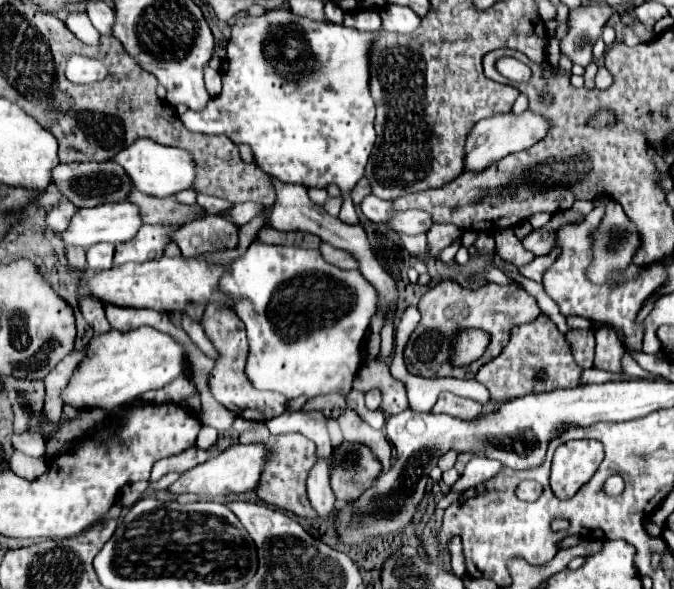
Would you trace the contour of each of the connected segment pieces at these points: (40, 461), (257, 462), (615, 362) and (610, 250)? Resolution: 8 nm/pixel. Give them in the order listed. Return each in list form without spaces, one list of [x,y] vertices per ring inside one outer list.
[[[15,450],[15,454],[11,456],[11,470],[25,478],[25,480],[35,480],[39,478],[41,474],[47,472],[47,466],[49,466],[49,460],[47,456],[41,456],[41,458],[31,458],[31,456],[25,456],[21,452]]]
[[[235,444],[227,450],[223,450],[219,456],[195,466],[193,470],[187,470],[181,474],[181,478],[169,486],[171,494],[185,494],[193,492],[199,496],[209,498],[223,498],[227,494],[239,494],[247,490],[255,490],[259,486],[259,476],[263,472],[263,466],[269,462],[271,448],[265,444]]]
[[[600,326],[594,330],[595,335],[595,368],[607,372],[621,372],[619,362],[625,352],[623,344],[616,333],[606,327]]]
[[[611,200],[607,204],[607,212],[595,234],[593,246],[593,264],[587,270],[587,278],[591,282],[605,282],[611,272],[623,270],[631,264],[631,258],[639,248],[639,234],[619,202]]]

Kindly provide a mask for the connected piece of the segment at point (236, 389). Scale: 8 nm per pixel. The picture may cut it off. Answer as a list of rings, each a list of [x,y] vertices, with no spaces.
[[[211,304],[203,312],[201,326],[205,328],[205,334],[211,340],[211,344],[215,346],[215,350],[219,352],[215,368],[209,374],[209,390],[215,396],[215,400],[221,402],[227,410],[235,412],[239,418],[245,418],[245,420],[267,422],[267,420],[283,414],[285,408],[287,408],[287,398],[283,398],[283,394],[255,390],[255,386],[251,386],[251,380],[245,374],[249,342],[247,342],[247,336],[245,336],[245,324],[235,316],[235,312],[229,310],[227,306],[221,308],[221,304],[219,306]]]

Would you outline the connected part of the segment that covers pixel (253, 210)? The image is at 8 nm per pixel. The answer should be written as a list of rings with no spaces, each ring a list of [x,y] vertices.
[[[245,202],[245,204],[235,204],[233,210],[231,210],[231,220],[237,224],[237,226],[243,226],[247,222],[251,222],[253,218],[261,216],[265,206],[259,206],[257,202]]]

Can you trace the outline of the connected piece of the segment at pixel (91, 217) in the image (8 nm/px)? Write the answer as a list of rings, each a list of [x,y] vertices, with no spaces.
[[[113,202],[113,204],[103,204],[95,208],[79,208],[77,214],[73,216],[69,228],[61,232],[63,242],[71,246],[83,246],[89,248],[99,242],[111,242],[111,244],[121,244],[121,242],[131,242],[135,234],[139,232],[139,226],[143,226],[143,218],[139,212],[139,206],[133,206],[133,202]]]

